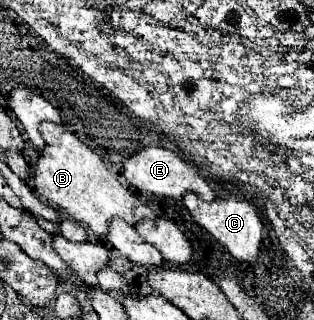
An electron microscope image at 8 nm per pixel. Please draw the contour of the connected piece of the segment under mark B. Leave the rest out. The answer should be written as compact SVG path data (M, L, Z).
M40 123L40 133L46 143L34 171L34 191L40 199L62 209L70 219L86 223L100 237L106 237L108 219L116 215L130 225L142 219L156 219L156 213L148 205L138 203L138 197L114 179L104 161L64 125Z

